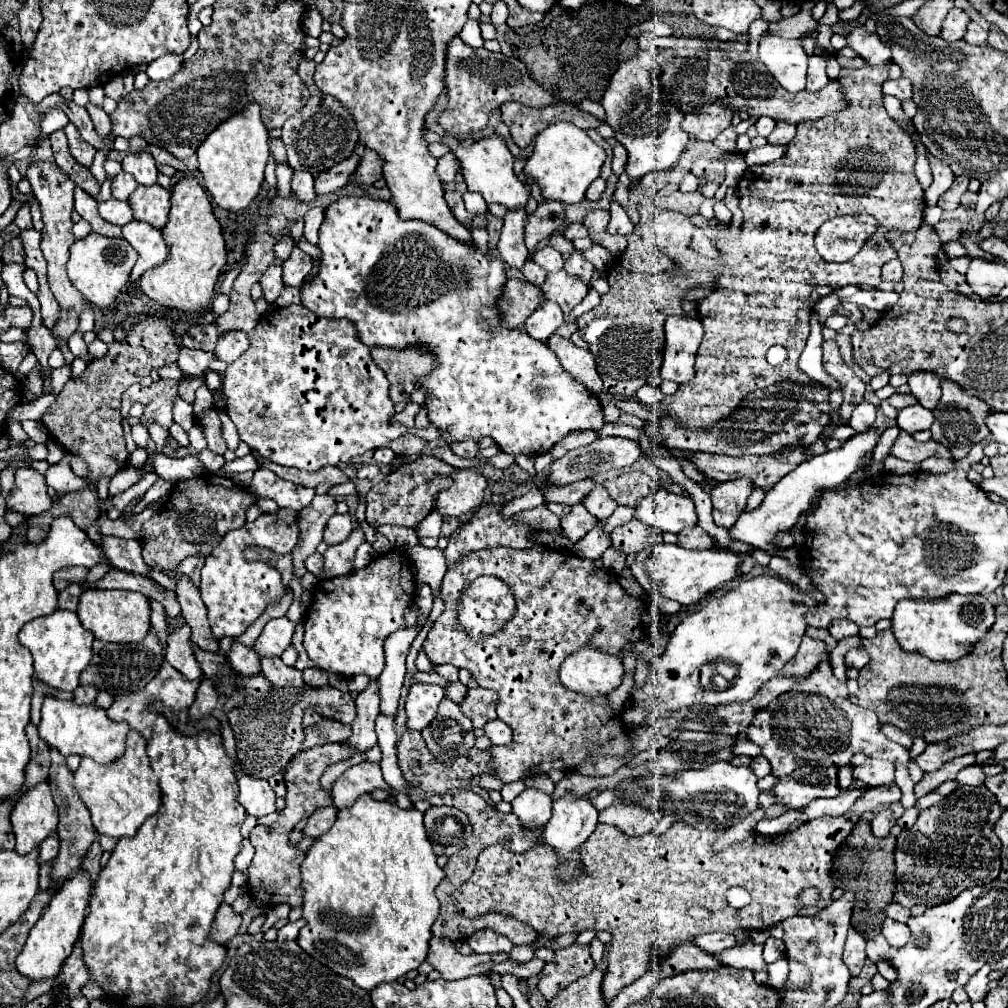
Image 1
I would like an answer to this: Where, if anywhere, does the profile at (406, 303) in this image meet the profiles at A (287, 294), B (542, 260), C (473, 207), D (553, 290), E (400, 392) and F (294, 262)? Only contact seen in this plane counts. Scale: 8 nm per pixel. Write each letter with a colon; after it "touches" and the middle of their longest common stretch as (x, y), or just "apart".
A: touches (300, 295)
B: apart
C: apart
D: apart
E: touches (412, 347)
F: touches (308, 277)

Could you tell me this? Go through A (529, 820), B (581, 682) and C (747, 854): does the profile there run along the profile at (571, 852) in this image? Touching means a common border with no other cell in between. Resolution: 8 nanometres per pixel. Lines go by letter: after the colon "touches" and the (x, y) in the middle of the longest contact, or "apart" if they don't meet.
A: touches (550, 814)
B: apart
C: touches (579, 855)

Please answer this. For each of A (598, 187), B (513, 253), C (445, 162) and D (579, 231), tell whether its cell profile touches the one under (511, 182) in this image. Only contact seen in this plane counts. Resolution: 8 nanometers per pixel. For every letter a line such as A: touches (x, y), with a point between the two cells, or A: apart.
A: apart
B: touches (516, 208)
C: touches (454, 154)
D: apart

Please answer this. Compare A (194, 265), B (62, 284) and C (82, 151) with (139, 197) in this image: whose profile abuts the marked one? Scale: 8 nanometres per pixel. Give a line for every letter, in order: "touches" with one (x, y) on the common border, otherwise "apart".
A: touches (169, 210)
B: apart
C: apart

